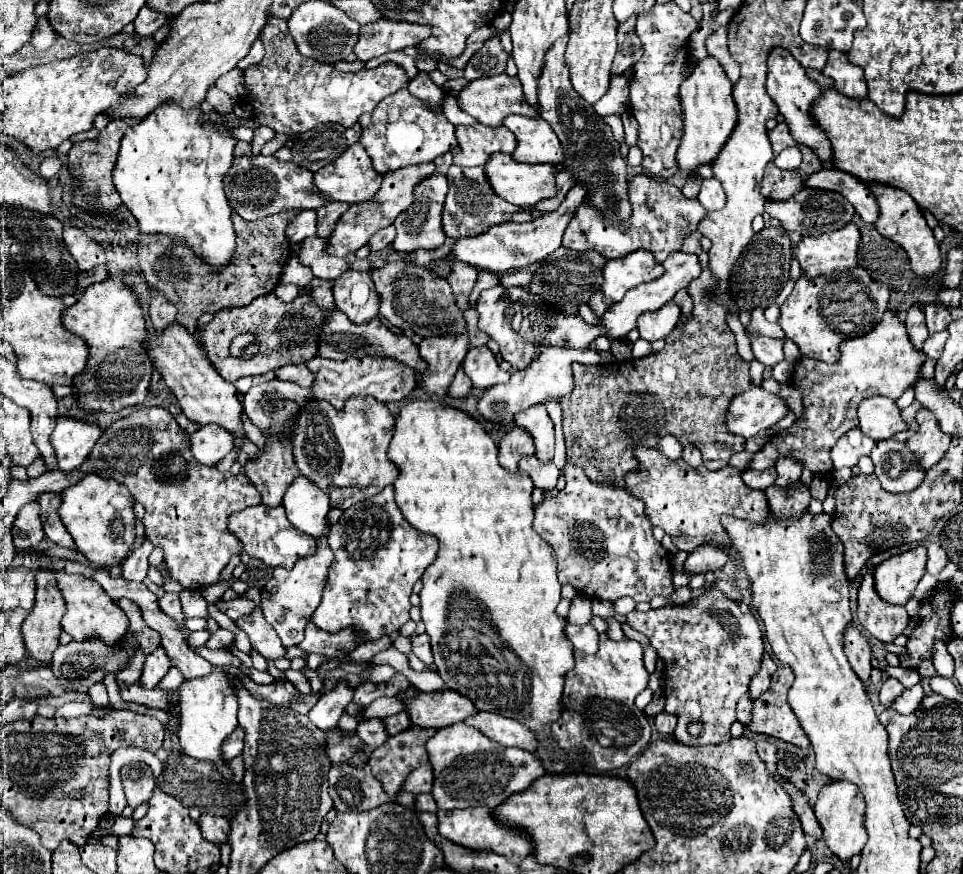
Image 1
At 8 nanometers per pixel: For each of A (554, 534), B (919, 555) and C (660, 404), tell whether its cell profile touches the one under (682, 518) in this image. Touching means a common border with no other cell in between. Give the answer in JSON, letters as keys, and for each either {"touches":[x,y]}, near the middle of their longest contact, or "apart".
{"A":{"touches":[642,504]},"B":"apart","C":{"touches":[636,460]}}

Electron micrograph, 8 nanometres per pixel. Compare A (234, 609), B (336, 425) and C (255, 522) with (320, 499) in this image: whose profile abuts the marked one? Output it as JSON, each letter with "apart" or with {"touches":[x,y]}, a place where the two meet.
{"A":"apart","B":{"touches":[318,488]},"C":{"touches":[294,526]}}

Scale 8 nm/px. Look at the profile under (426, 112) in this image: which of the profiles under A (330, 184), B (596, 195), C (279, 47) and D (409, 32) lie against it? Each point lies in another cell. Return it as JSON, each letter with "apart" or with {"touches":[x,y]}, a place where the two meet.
{"A":{"touches":[369,158]},"B":"apart","C":{"touches":[380,101]},"D":"apart"}

